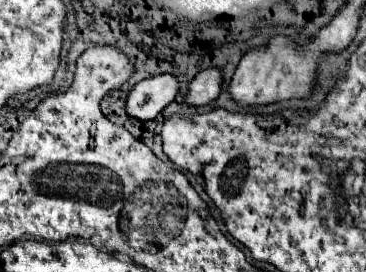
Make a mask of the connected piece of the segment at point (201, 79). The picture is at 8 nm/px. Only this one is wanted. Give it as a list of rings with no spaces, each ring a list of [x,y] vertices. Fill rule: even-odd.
[[[219,68],[201,70],[189,86],[187,102],[195,104],[195,106],[203,106],[203,104],[217,100],[219,92],[221,92],[221,84],[223,84],[223,74]]]

